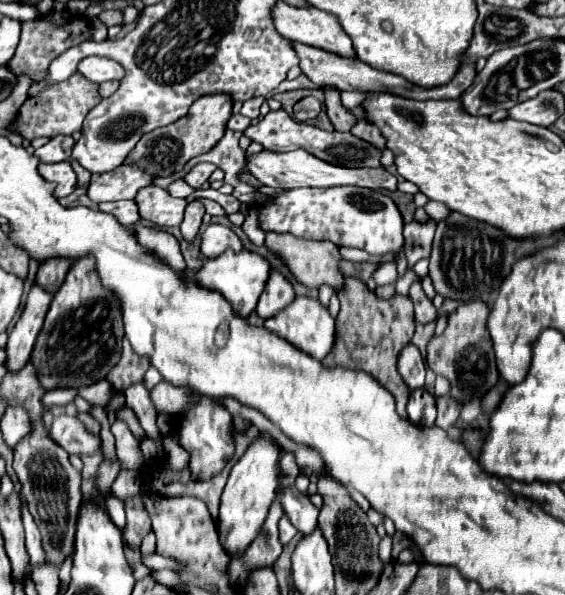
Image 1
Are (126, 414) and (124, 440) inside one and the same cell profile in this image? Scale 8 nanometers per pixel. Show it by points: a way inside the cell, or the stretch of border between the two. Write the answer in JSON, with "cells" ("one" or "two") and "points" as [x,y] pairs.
{"cells":"two","points":[[117,419],[123,420],[128,425],[133,435],[141,442]]}

